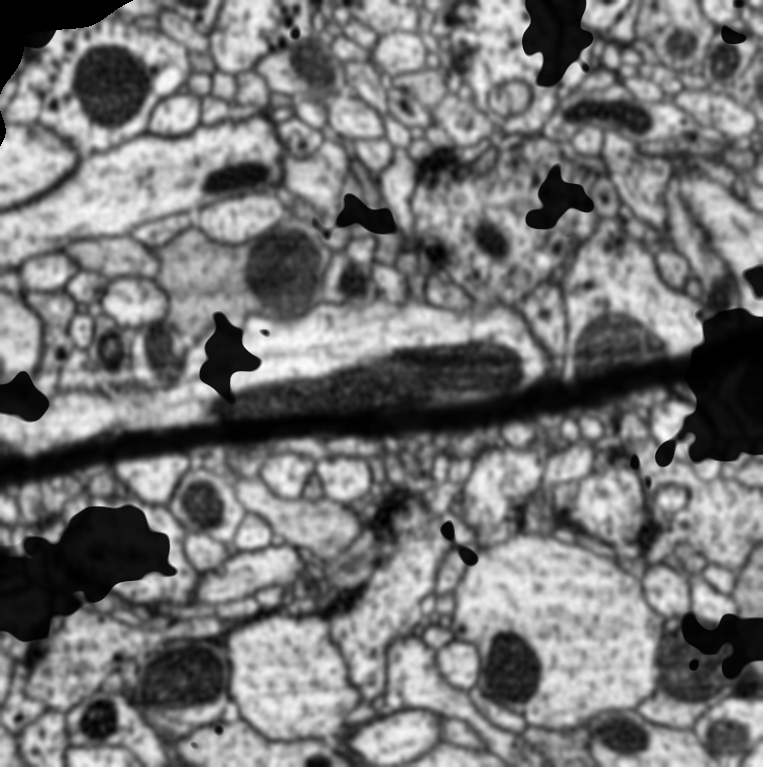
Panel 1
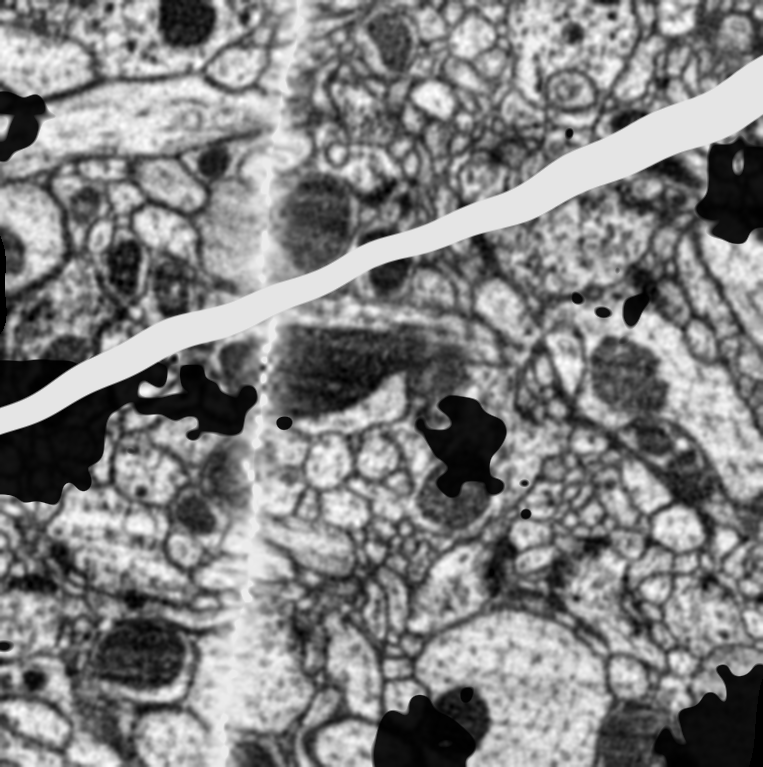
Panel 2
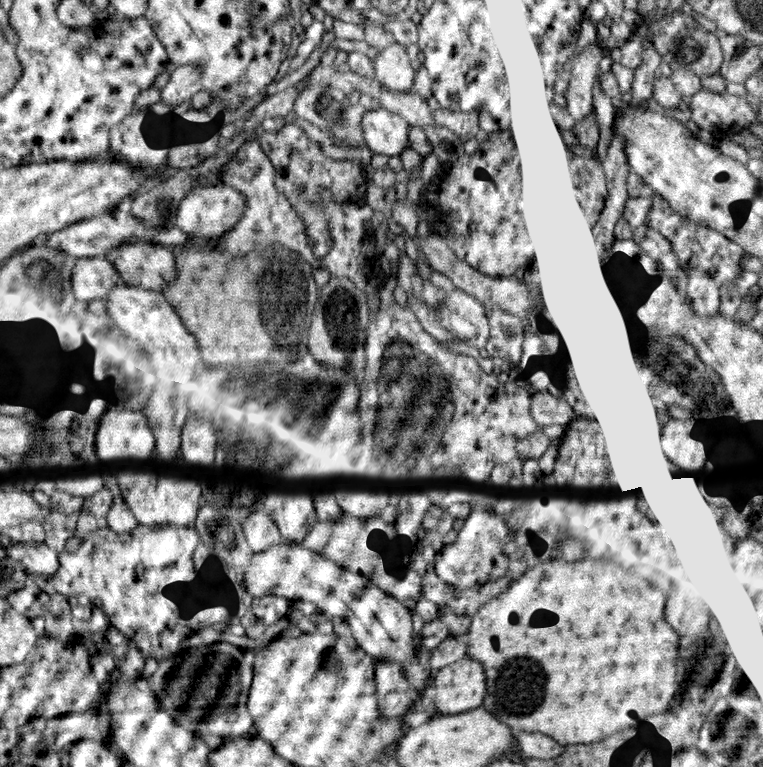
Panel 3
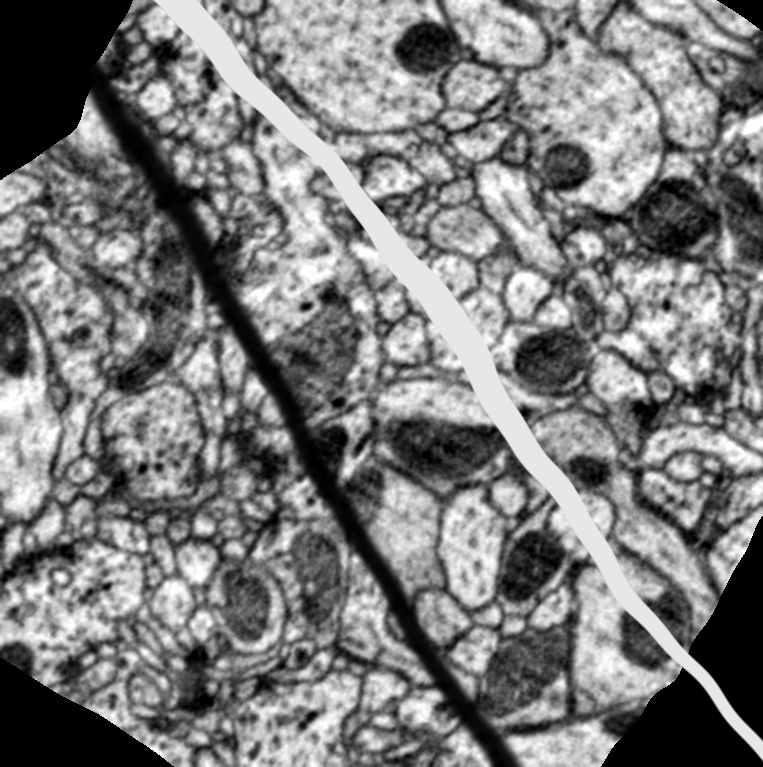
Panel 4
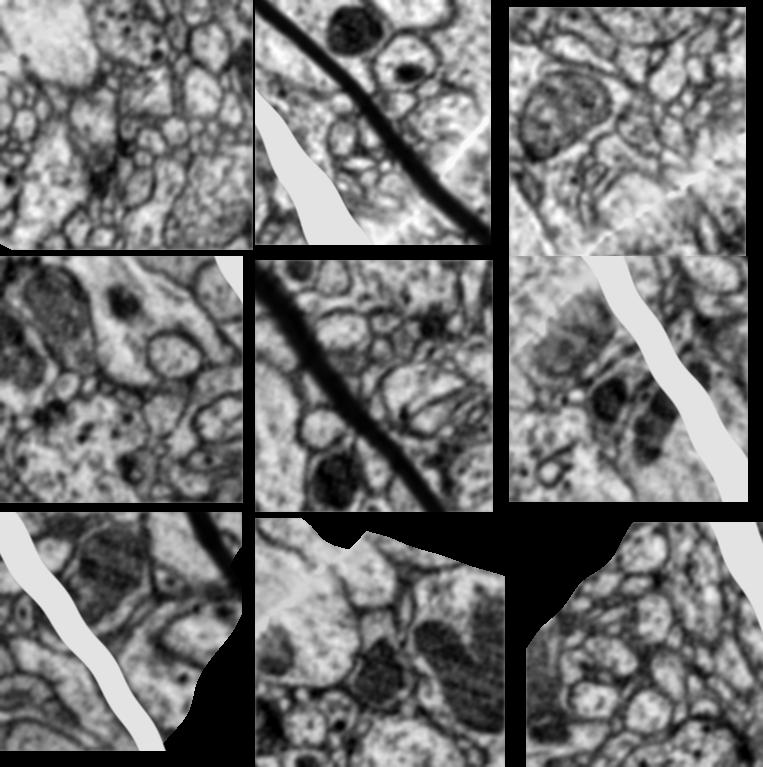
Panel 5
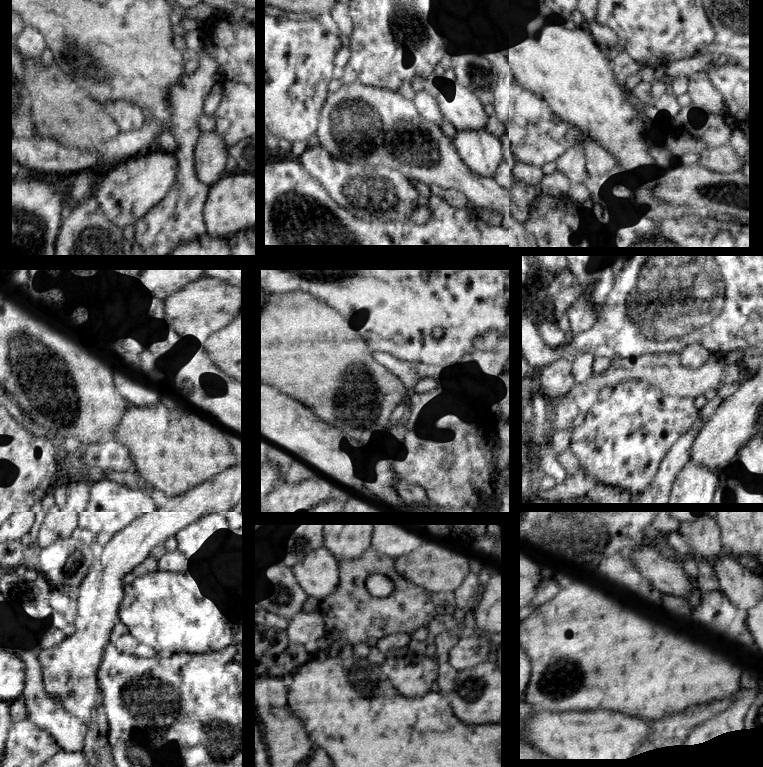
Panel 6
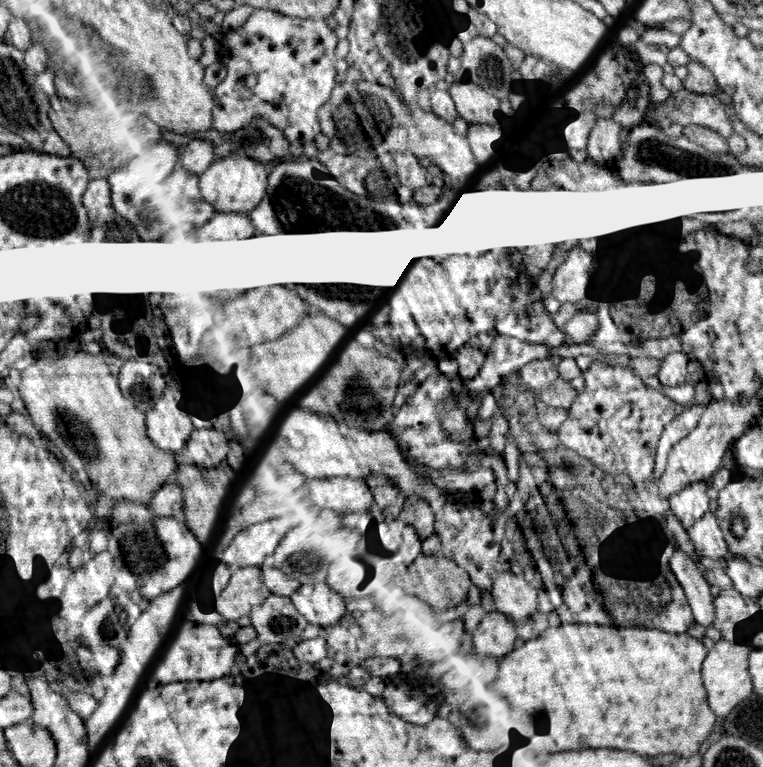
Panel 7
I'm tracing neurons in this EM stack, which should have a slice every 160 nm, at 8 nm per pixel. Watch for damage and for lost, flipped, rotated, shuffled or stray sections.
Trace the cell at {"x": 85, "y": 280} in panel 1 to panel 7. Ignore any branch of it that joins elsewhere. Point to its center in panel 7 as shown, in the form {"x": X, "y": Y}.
{"x": 226, "y": 231}

